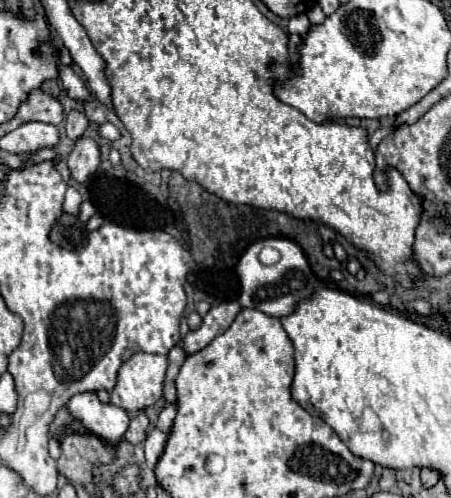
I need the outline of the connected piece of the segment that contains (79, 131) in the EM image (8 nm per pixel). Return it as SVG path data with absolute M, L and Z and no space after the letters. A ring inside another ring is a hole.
M72 110L66 117L66 134L72 140L80 138L89 125L85 114L77 110Z

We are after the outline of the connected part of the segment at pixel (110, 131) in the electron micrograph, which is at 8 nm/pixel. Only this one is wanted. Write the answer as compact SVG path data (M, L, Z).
M110 122L100 124L100 126L98 126L98 134L100 134L102 138L106 138L106 140L116 140L116 138L120 138L120 130L118 130L114 124L110 124Z

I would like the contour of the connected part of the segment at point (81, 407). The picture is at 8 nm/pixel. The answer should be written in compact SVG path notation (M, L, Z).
M76 394L68 402L68 412L72 418L80 420L88 432L118 442L126 432L130 418L128 412L114 404L100 404L96 394Z

